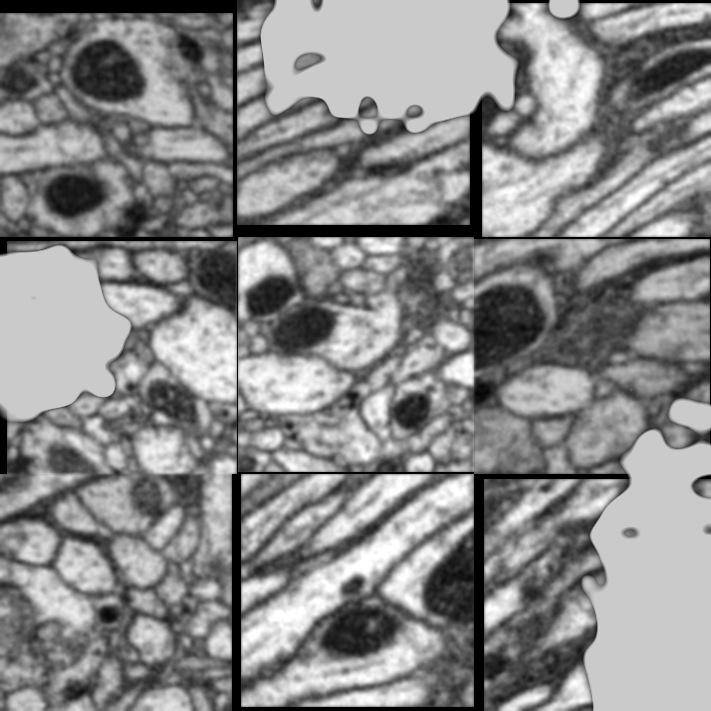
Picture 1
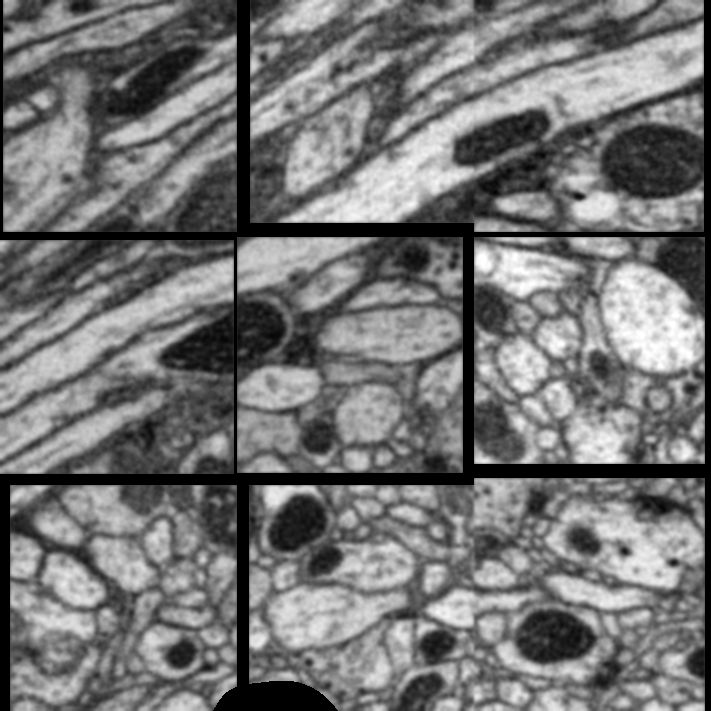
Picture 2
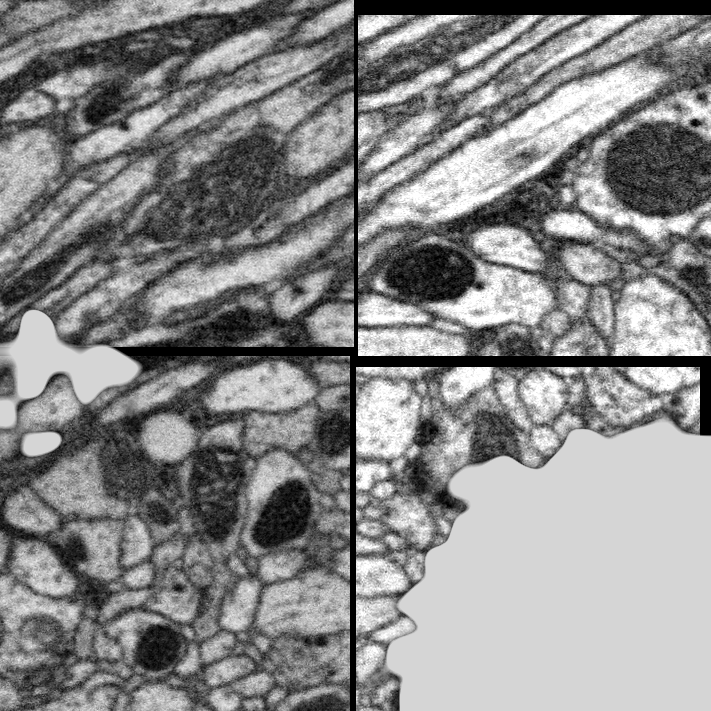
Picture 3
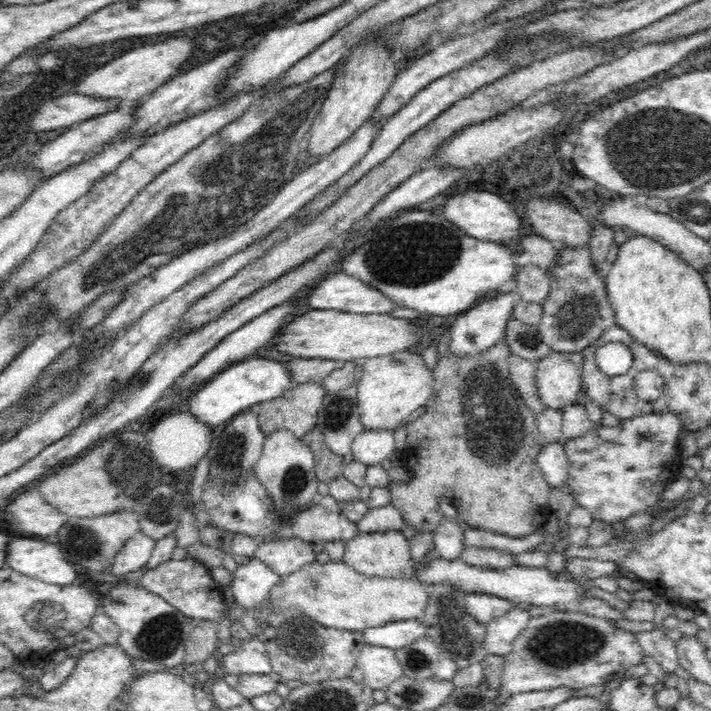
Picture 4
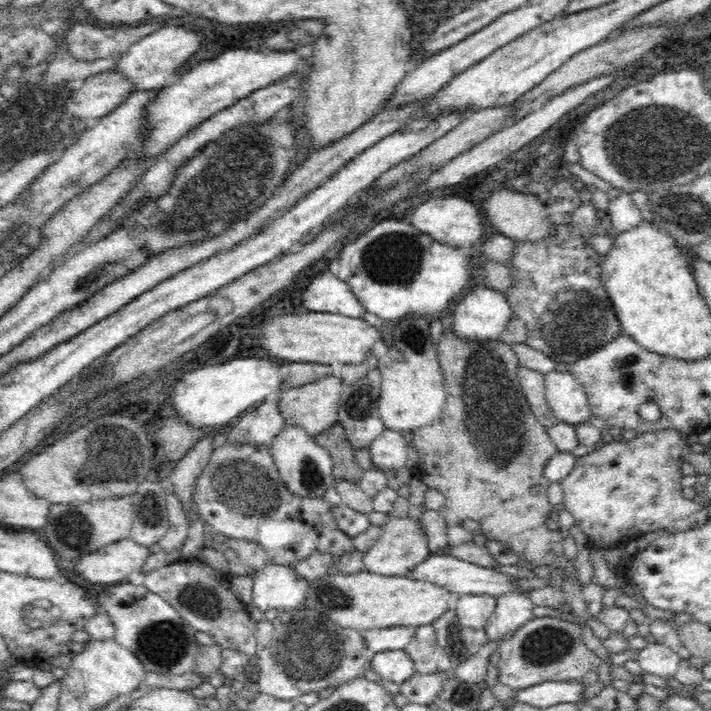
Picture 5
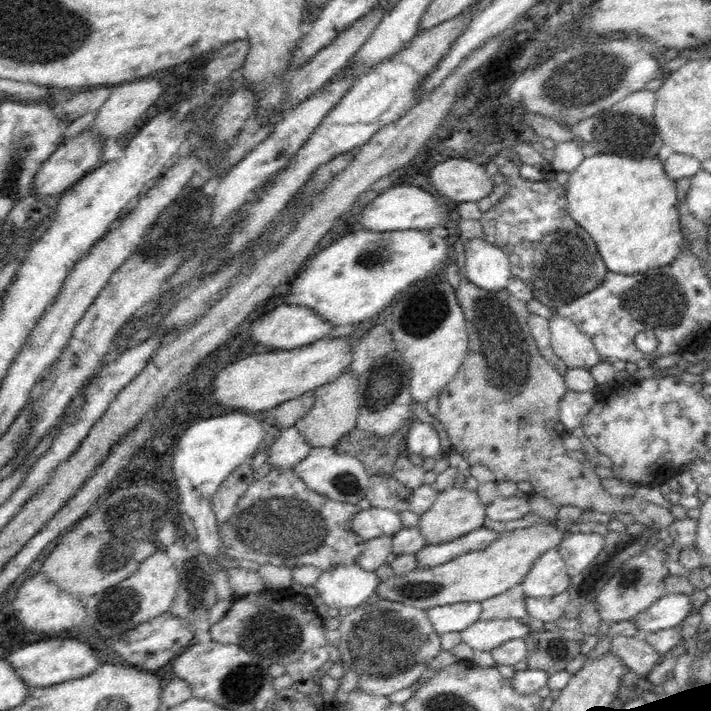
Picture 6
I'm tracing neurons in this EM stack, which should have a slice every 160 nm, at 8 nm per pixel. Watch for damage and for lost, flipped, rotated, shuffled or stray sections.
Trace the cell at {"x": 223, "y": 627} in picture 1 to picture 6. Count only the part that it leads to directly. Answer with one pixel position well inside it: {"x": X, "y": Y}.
{"x": 348, "y": 587}

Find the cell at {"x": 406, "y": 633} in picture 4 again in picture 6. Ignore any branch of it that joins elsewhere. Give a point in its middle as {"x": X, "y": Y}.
{"x": 458, "y": 617}

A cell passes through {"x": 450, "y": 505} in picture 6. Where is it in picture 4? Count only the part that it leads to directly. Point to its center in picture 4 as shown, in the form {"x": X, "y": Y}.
{"x": 379, "y": 555}

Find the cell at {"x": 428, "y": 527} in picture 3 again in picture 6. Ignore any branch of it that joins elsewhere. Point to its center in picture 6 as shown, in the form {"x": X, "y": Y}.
{"x": 504, "y": 409}

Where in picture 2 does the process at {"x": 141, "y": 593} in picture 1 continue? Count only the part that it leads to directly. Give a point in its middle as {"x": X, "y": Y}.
{"x": 198, "y": 617}

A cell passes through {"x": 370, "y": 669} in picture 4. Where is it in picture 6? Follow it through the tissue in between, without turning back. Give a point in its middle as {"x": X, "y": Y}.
{"x": 483, "y": 636}

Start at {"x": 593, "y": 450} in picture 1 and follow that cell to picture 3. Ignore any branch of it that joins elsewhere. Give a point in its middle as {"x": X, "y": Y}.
{"x": 386, "y": 419}

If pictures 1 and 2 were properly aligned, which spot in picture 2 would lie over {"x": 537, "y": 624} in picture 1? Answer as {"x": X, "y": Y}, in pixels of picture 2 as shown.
{"x": 507, "y": 132}

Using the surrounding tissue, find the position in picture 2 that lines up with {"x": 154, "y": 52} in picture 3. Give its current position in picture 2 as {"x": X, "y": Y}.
{"x": 157, "y": 59}

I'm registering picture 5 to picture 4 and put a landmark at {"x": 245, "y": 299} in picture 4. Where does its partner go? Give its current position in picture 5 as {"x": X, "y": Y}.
{"x": 267, "y": 295}

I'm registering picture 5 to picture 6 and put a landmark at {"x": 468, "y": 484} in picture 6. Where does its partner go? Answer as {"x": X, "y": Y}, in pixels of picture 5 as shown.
{"x": 427, "y": 511}

